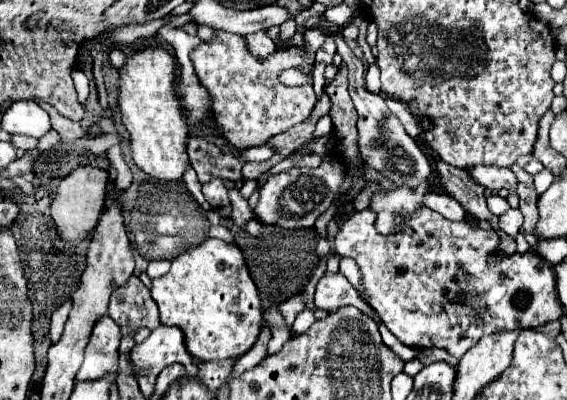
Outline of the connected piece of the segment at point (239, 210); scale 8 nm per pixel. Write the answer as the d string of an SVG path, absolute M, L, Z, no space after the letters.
M229 188L229 198L231 198L231 206L233 206L231 218L235 220L235 224L237 224L237 226L241 226L241 228L243 228L243 224L245 224L247 220L251 220L251 218L253 218L253 212L249 210L247 200L239 194L239 190L237 190L237 188Z

